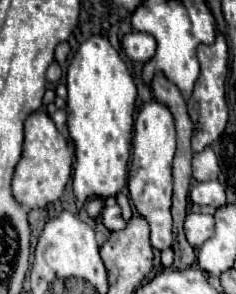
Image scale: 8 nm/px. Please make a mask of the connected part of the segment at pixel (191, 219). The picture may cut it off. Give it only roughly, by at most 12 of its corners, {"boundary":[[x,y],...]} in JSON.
{"boundary":[[191,212],[185,236],[193,248],[213,236],[211,214]]}

